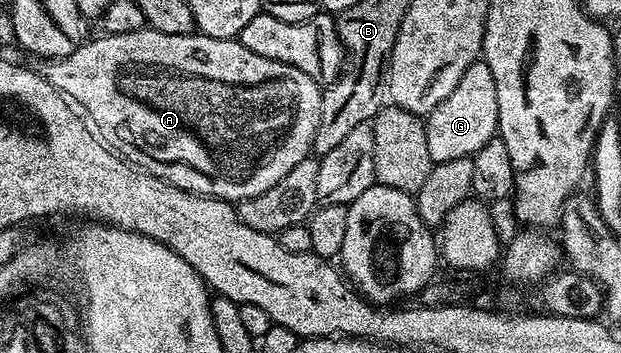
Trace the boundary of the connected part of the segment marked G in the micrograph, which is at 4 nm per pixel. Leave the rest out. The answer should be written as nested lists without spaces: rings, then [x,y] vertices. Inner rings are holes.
[[[485,60],[473,62],[460,76],[460,84],[436,104],[431,114],[425,115],[428,136],[428,156],[431,163],[473,158],[498,132],[498,105],[496,104],[496,80],[492,80],[492,68]]]

